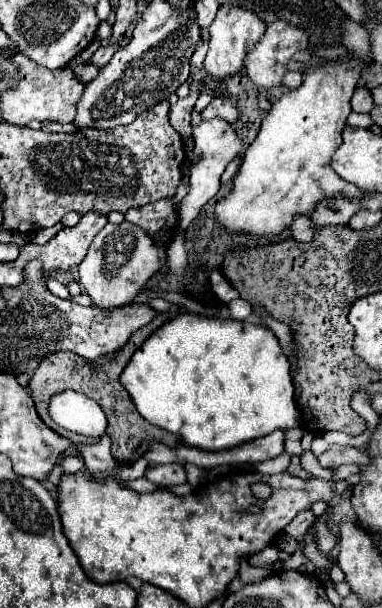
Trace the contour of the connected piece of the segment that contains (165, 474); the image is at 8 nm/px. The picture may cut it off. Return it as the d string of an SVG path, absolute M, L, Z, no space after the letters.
M172 463L172 465L148 465L148 473L144 473L144 477L150 483L154 483L156 487L172 487L172 485L186 483L186 471L178 463Z

